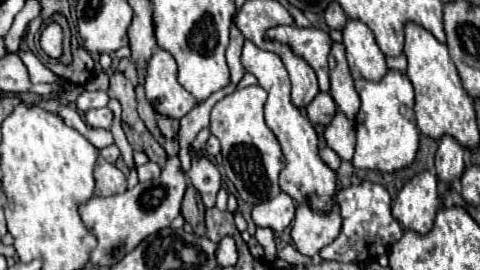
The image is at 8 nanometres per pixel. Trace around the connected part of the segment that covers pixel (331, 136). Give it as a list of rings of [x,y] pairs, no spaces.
[[[340,110],[332,118],[332,122],[324,128],[324,142],[332,148],[342,160],[352,160],[354,144],[356,144],[356,130],[354,122],[342,114]]]

